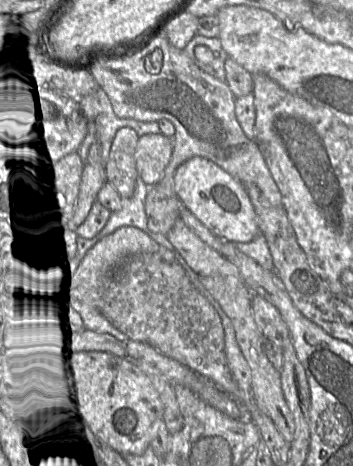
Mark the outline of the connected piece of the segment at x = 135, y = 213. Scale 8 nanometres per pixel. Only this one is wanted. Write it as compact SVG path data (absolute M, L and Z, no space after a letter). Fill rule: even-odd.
M137 177L133 195L129 198L122 198L120 210L110 213L110 218L101 231L102 235L112 233L121 226L135 225L136 228L145 232L156 243L172 252L179 264L187 264L164 234L153 232L148 228L144 210L146 193L147 185Z

